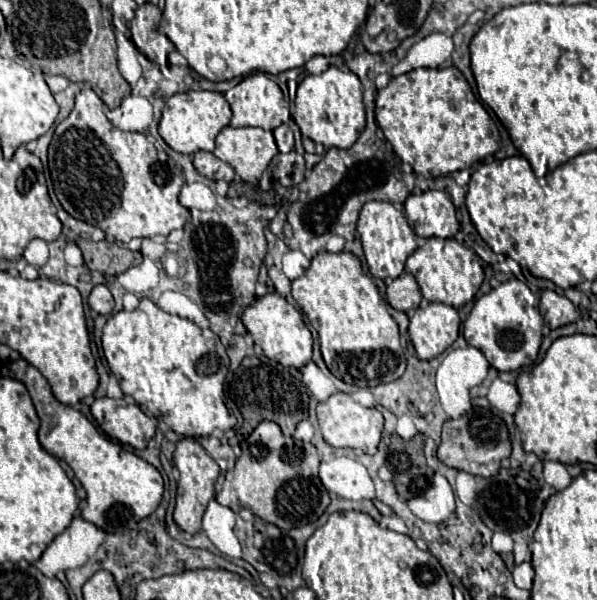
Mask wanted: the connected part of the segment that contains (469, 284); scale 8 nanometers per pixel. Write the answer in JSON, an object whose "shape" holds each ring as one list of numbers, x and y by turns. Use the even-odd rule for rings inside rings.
{"shape":[[428,238,426,244,420,246,406,260,406,272,410,272,416,278,418,286,422,290,422,296,428,302,442,302,442,304,450,304,454,308,470,302,484,280,484,270,478,264,478,256,464,244,456,242,454,238,448,238,448,240]]}

